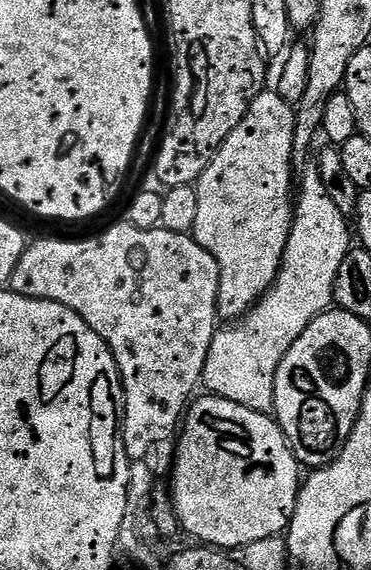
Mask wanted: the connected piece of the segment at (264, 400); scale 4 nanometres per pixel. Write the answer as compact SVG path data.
M318 164L308 165L300 181L283 265L275 284L242 323L216 328L203 368L201 385L208 394L241 403L241 407L258 413L274 414L277 367L281 367L281 359L297 343L301 331L332 308L337 271L341 271L341 263L353 247L349 218L341 215L337 203L325 191Z

